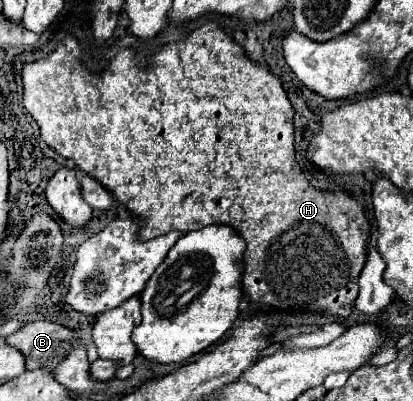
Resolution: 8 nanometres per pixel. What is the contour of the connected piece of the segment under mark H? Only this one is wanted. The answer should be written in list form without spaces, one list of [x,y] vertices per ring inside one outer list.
[[[207,20],[199,28],[187,32],[181,40],[161,46],[159,52],[155,54],[141,54],[135,48],[123,48],[111,58],[111,62],[101,74],[87,70],[87,66],[81,62],[79,56],[83,48],[79,46],[79,40],[73,34],[67,34],[65,38],[57,42],[55,50],[43,60],[23,64],[23,70],[21,70],[21,78],[25,86],[23,104],[27,112],[37,120],[41,128],[41,138],[47,142],[47,146],[51,146],[63,158],[73,158],[81,172],[99,180],[105,188],[113,192],[119,204],[125,204],[133,214],[145,220],[145,228],[139,234],[141,240],[157,238],[161,234],[167,234],[169,230],[179,230],[185,234],[185,232],[197,230],[197,224],[199,226],[231,224],[247,242],[243,292],[249,296],[253,304],[259,304],[259,308],[281,308],[281,310],[291,310],[291,308],[323,310],[339,318],[347,318],[351,314],[351,306],[359,292],[357,278],[367,260],[369,222],[363,214],[361,204],[353,198],[353,194],[345,190],[333,190],[333,192],[323,190],[321,192],[319,188],[311,186],[311,182],[301,172],[295,160],[295,144],[293,144],[293,114],[295,112],[281,86],[281,78],[275,72],[271,72],[269,66],[249,60],[249,56],[245,54],[245,48],[237,44],[215,20]]]

